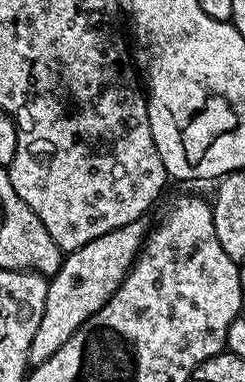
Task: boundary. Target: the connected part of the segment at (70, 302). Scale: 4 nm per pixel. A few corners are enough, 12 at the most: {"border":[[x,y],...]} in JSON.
{"border":[[140,219],[64,256],[27,360],[45,363],[121,287]]}

